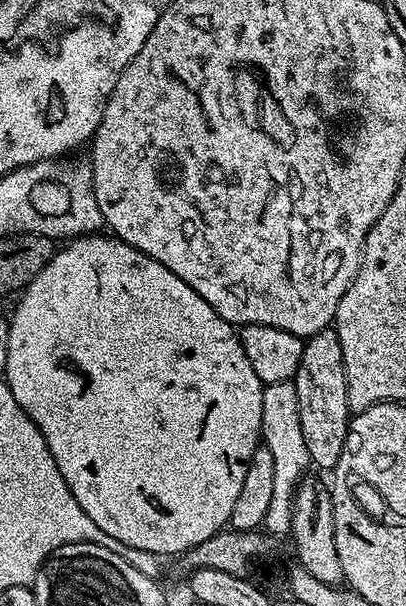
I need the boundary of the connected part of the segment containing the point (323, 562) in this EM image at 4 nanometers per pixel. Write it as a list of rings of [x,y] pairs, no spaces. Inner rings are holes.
[[[302,480],[293,496],[289,537],[291,542],[293,541],[294,551],[297,552],[295,561],[322,583],[341,585],[345,581],[345,576],[343,575],[343,563],[339,563],[339,555],[335,551],[333,499],[327,485],[321,481],[309,480]]]

